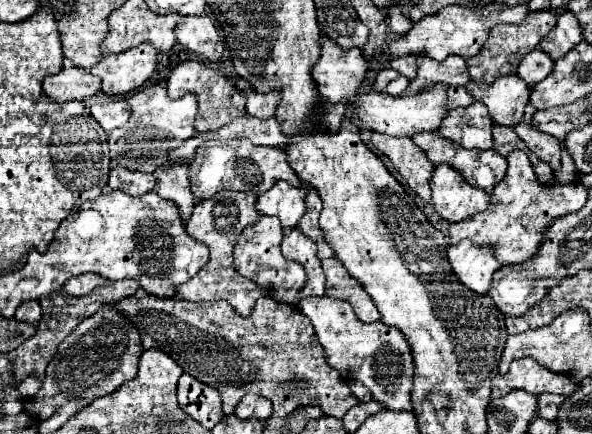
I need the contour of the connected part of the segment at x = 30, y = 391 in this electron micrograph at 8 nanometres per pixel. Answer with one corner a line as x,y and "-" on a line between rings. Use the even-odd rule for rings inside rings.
27,377
27,381
23,381
17,391
23,399
31,399
35,395
35,391
39,391
39,387
41,387
41,383
37,381
37,377

